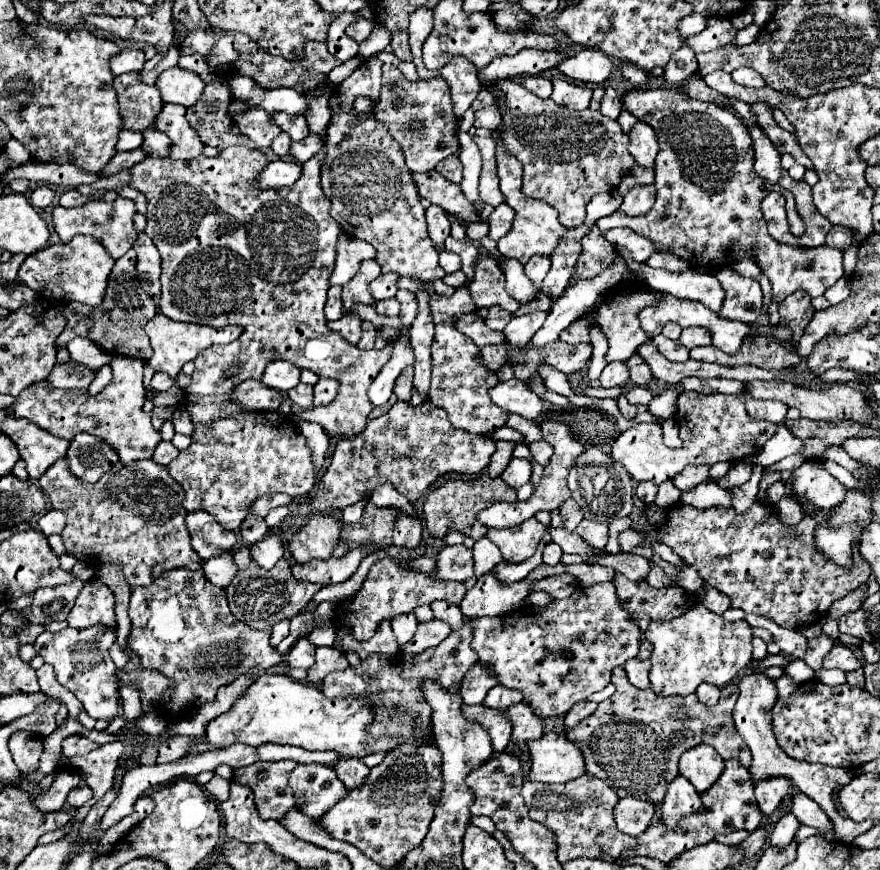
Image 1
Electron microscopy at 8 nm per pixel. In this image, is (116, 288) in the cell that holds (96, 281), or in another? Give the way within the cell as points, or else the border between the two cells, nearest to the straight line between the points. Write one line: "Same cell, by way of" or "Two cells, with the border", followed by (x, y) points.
Two cells, with the border (62, 303), (77, 302), (90, 305), (91, 307), (98, 307), (103, 302), (108, 278), (113, 270), (115, 260)

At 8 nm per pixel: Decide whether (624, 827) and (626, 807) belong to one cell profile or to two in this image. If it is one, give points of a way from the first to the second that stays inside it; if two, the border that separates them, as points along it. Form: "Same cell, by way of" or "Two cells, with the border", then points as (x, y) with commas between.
Same cell, by way of (624, 817)

